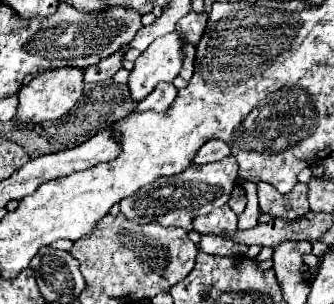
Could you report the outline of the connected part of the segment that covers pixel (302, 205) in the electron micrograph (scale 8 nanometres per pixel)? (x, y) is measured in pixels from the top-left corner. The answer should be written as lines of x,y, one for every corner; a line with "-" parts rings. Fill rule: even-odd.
258,183
258,201
268,199
268,211
274,217
294,221
310,211
308,207
308,185
298,183
290,193
280,193
270,183

